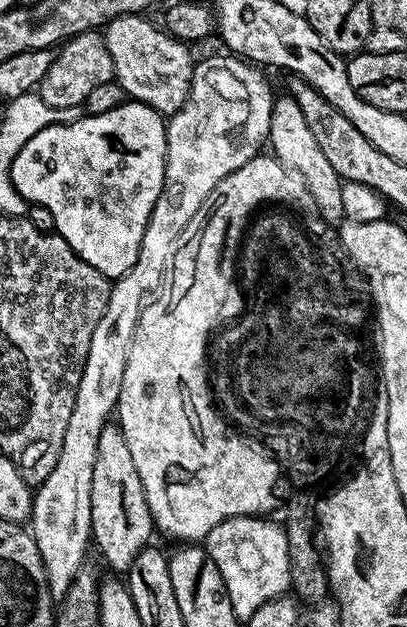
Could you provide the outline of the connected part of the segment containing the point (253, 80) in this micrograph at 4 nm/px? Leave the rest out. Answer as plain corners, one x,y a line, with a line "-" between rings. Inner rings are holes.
234,54
222,55
207,56
196,63
187,101
179,112
174,112
166,121
165,182
157,198
157,206
153,206
153,214
149,214
149,226
145,226
145,238
141,238
137,262
133,262
131,269
111,285
109,306
105,306
105,314
101,314
101,322
97,322
97,330
93,330
93,338
89,341
89,354
85,358
81,382
77,386
73,414
69,414
69,426
65,426
65,439
61,441
61,454
57,454
57,466
53,466
49,478
45,478
45,482
37,485
33,492
29,531
37,542
51,598
56,602
62,601
73,578
77,578
77,574
85,567
86,560
83,559
87,556
87,544
89,548
92,543
91,495
93,465
97,463
97,441
101,438
101,430
119,407
121,382
125,379
125,366
129,362
129,346
133,346
133,334
143,313
143,305
148,303
149,297
162,282
163,271
172,256
173,242
192,221
193,214
200,210
205,198
213,193
217,182
221,182
229,174
233,174
233,170
245,166
245,162
260,155
262,148
259,147
268,143
273,93
271,94
266,78
259,73
262,71
256,65

